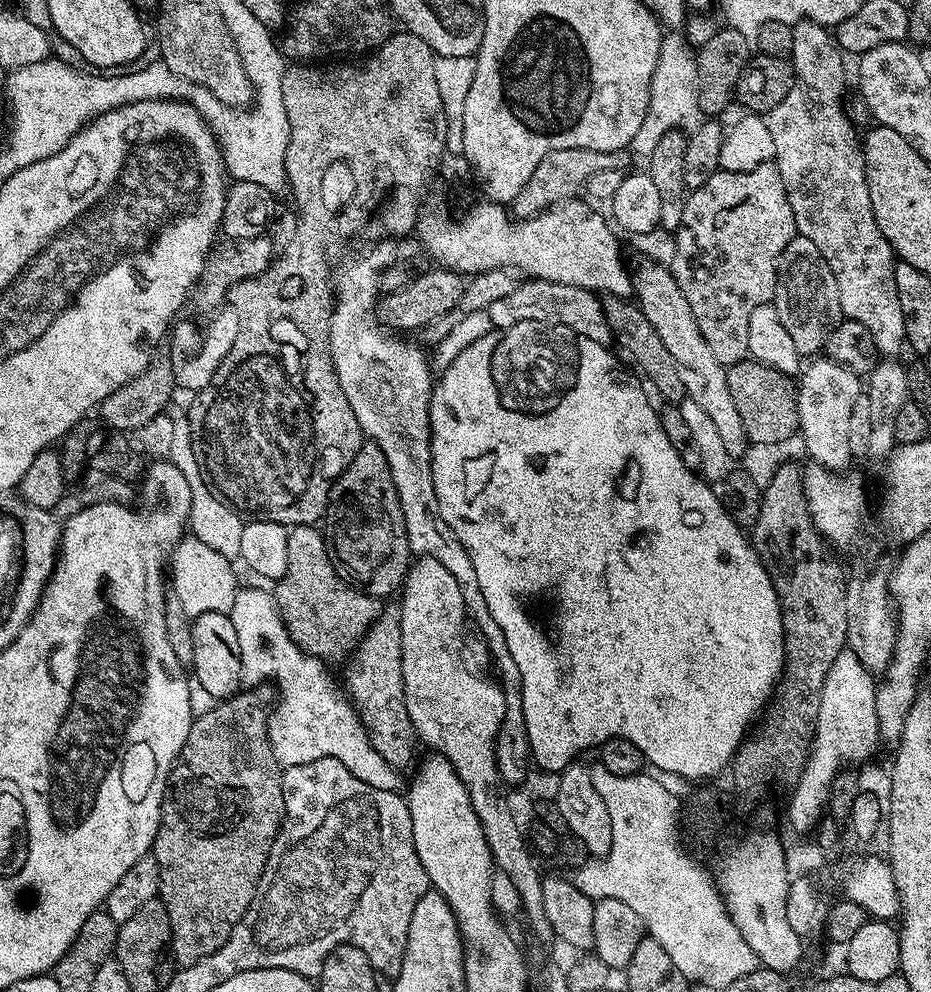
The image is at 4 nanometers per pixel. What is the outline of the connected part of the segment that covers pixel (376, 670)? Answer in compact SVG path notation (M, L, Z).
M383 611L353 653L348 682L351 703L367 729L370 742L391 765L404 768L412 758L416 735L406 710L401 674L401 628L397 611Z

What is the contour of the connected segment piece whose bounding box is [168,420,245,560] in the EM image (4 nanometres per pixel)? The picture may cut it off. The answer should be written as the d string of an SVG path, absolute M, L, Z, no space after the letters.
M186 420L174 422L173 441L168 459L185 475L186 482L190 485L191 514L188 528L191 535L229 560L237 559L241 550L242 530L245 523L241 515L227 503L224 503L206 481L204 472L199 468L197 456L194 454L191 425Z

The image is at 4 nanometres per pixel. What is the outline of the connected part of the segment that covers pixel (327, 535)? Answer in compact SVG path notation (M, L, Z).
M365 439L354 454L351 471L340 484L333 486L336 492L328 496L322 531L334 570L347 584L368 596L395 597L410 567L410 551L398 490L390 474L390 462L386 462L386 454L382 454L382 446Z

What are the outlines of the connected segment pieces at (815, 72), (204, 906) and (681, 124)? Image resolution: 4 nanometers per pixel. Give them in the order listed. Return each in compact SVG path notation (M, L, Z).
M803 19L803 20L798 21L797 24L792 25L792 30L793 30L793 48L792 48L792 51L790 53L790 61L791 61L792 67L794 69L794 75L795 75L794 84L793 84L793 87L791 88L790 92L788 92L786 98L784 98L784 100L782 100L782 102L780 102L780 104L778 104L778 106L773 108L772 111L770 111L770 113L768 113L766 116L766 119L768 121L768 125L770 126L771 138L774 141L774 150L775 150L774 163L777 167L777 172L779 174L779 177L782 178L785 203L788 204L791 208L793 227L795 228L795 231L797 232L797 235L809 238L810 242L814 243L814 246L817 246L818 252L820 254L822 254L822 256L824 258L826 258L827 265L830 266L831 273L834 274L835 282L838 285L839 304L840 304L841 315L845 319L858 321L859 324L866 326L868 332L871 334L871 336L873 338L873 344L877 350L877 353L879 355L882 355L883 357L886 357L886 358L894 358L894 357L897 357L898 355L901 355L900 352L902 350L905 351L906 343L907 343L907 340L905 338L905 323L903 321L902 308L900 307L900 305L898 303L897 287L894 283L893 270L894 270L895 265L896 265L896 255L895 255L895 252L893 251L892 247L890 246L890 244L887 242L885 235L882 234L882 232L878 229L877 220L874 218L873 210L872 210L872 207L870 206L870 194L869 194L868 180L867 180L867 176L865 174L863 149L860 147L859 137L857 136L857 138L856 138L856 134L852 128L852 124L851 124L851 122L850 122L850 120L849 120L849 118L848 118L848 116L847 116L847 114L846 114L846 112L842 106L842 96L844 94L844 88L846 86L846 76L844 74L844 62L842 60L842 58L844 58L844 56L843 56L843 53L841 52L840 48L837 47L837 43L834 39L833 33L831 31L829 31L829 29L827 27L825 27L825 25L815 24L812 20Z
M260 686L255 690L241 690L226 700L213 703L209 712L201 716L199 713L193 719L190 734L186 734L180 756L168 775L158 834L150 855L158 862L158 898L166 906L166 914L170 914L172 959L181 968L205 960L228 941L234 926L256 896L260 875L280 832L280 823L284 820L282 769L274 758L268 737L268 707L273 700L273 689Z
M670 32L661 39L658 64L651 78L650 102L642 126L630 145L634 154L636 152L641 155L640 157L647 158L654 152L654 147L658 146L660 138L666 134L675 131L691 134L700 128L704 115L701 112L696 87L698 66L695 53L695 47L683 33Z

